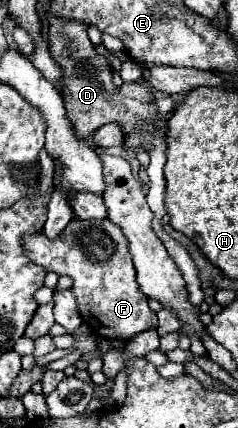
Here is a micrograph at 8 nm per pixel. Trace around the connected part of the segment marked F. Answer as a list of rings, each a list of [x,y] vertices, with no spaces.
[[[73,218],[65,230],[57,236],[57,238],[47,238],[41,232],[35,234],[25,234],[23,236],[23,248],[27,258],[45,268],[47,272],[55,272],[55,274],[65,274],[71,276],[73,280],[73,294],[81,312],[83,322],[91,328],[93,334],[107,338],[107,340],[121,340],[121,342],[129,342],[133,336],[137,336],[139,332],[145,332],[149,328],[157,328],[157,314],[149,308],[145,294],[141,294],[135,274],[133,274],[133,262],[129,258],[129,242],[125,242],[125,236],[121,234],[121,230],[117,230],[117,226],[113,226],[113,222],[105,220],[79,220]]]

